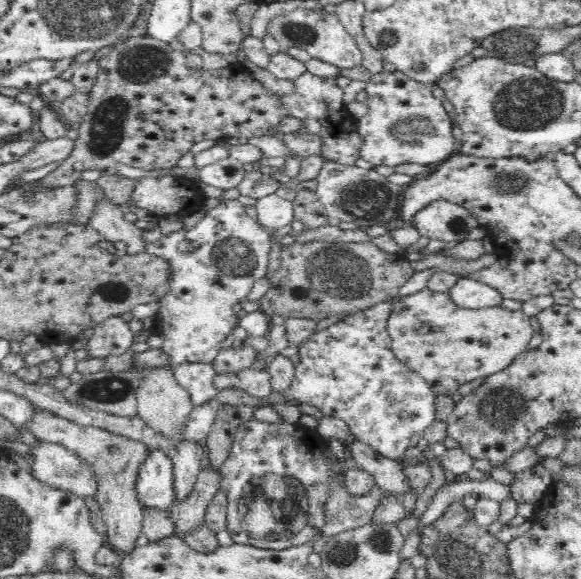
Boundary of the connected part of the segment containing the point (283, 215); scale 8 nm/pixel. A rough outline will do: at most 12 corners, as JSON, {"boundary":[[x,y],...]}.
{"boundary":[[270,194],[255,205],[257,222],[279,230],[295,221],[292,201]]}

